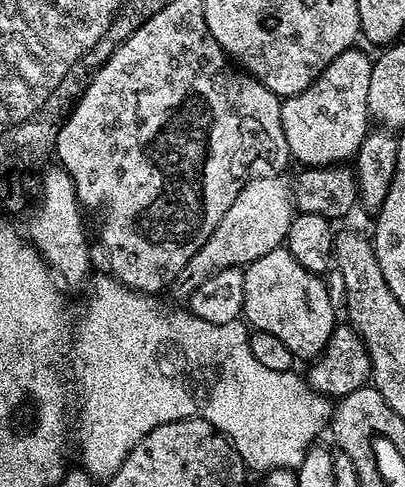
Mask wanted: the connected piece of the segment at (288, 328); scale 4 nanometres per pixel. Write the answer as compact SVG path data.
M284 246L264 254L264 258L256 258L244 268L242 316L245 323L251 329L276 334L276 338L280 338L280 342L284 342L284 346L288 346L288 350L292 350L295 357L313 358L319 356L336 323L334 304L330 301L330 292L326 289L326 284L322 279L321 275L304 270L304 266L300 266L300 262L296 262L296 258L292 258L292 254Z

